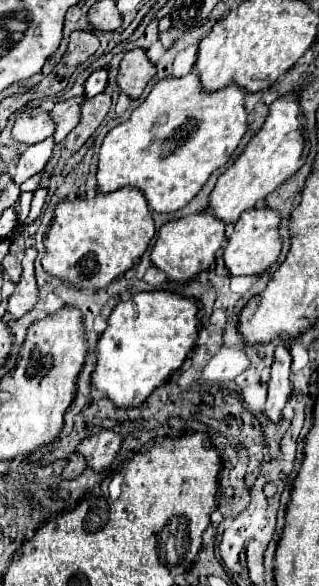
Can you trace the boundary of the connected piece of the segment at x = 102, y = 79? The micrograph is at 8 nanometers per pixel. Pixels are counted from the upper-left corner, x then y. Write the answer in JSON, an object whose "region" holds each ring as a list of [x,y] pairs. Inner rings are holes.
{"region":[[[96,70],[94,74],[90,74],[90,78],[86,80],[86,98],[92,98],[100,92],[104,92],[108,84],[108,70]]]}

